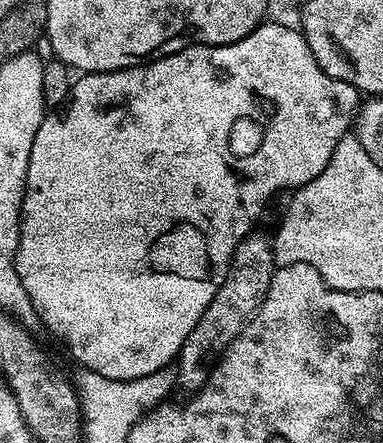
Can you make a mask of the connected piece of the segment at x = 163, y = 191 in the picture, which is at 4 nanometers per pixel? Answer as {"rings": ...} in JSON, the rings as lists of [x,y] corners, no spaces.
{"rings":[[[263,22],[254,31],[244,38],[240,38],[231,44],[190,44],[187,48],[180,49],[167,56],[161,55],[149,62],[137,64],[134,68],[121,68],[115,72],[87,72],[79,75],[70,85],[70,95],[67,97],[60,110],[50,110],[45,113],[40,122],[40,130],[36,130],[36,138],[32,142],[32,154],[28,158],[28,170],[26,171],[26,192],[22,196],[22,218],[18,226],[18,249],[16,250],[16,274],[20,274],[20,282],[24,290],[28,290],[28,298],[36,310],[41,327],[47,328],[56,339],[62,340],[62,344],[82,363],[81,367],[87,372],[95,372],[104,378],[113,380],[135,380],[144,378],[161,368],[171,367],[178,359],[178,353],[185,344],[185,340],[192,333],[193,328],[201,320],[201,316],[208,309],[209,303],[220,290],[221,284],[229,273],[230,263],[236,254],[237,247],[247,235],[255,231],[254,223],[262,216],[266,203],[277,194],[281,188],[293,190],[303,188],[312,178],[316,178],[328,166],[332,158],[332,150],[341,142],[342,137],[351,131],[355,123],[355,115],[360,108],[360,93],[348,82],[340,82],[324,70],[316,62],[308,42],[302,36],[299,29],[288,29],[271,22]]]}

